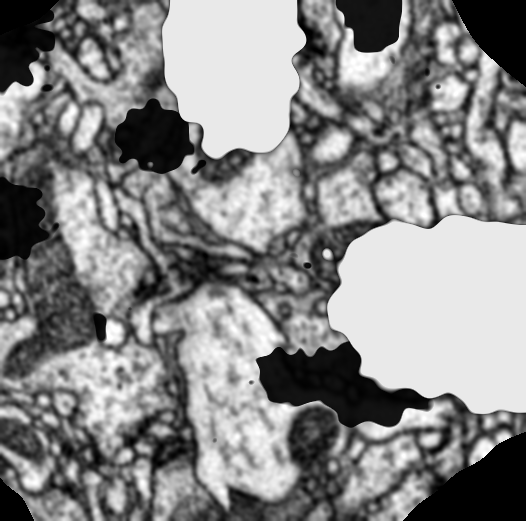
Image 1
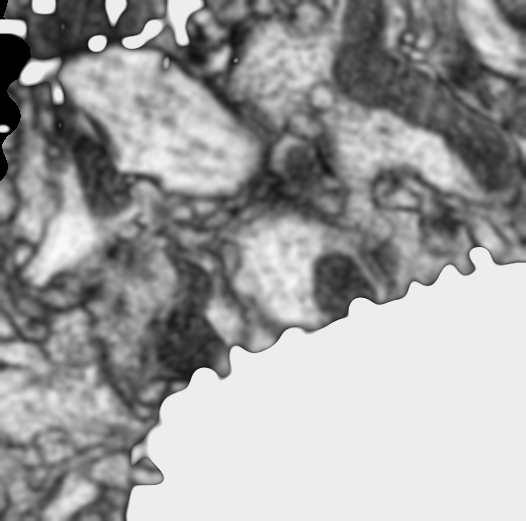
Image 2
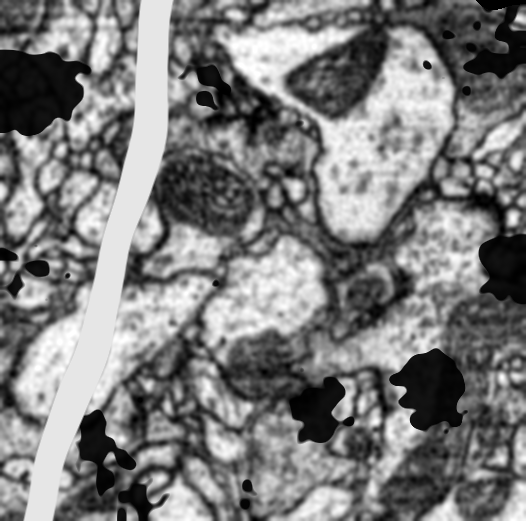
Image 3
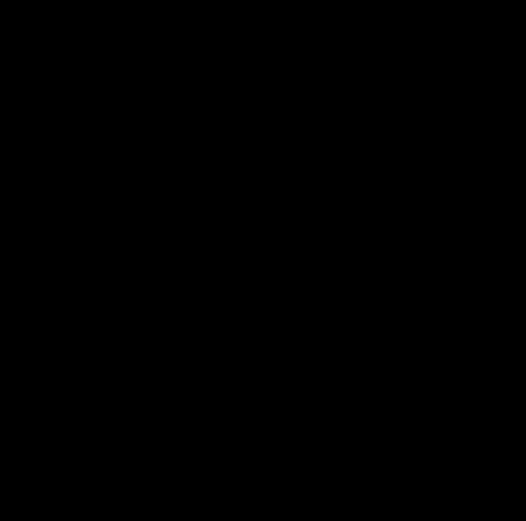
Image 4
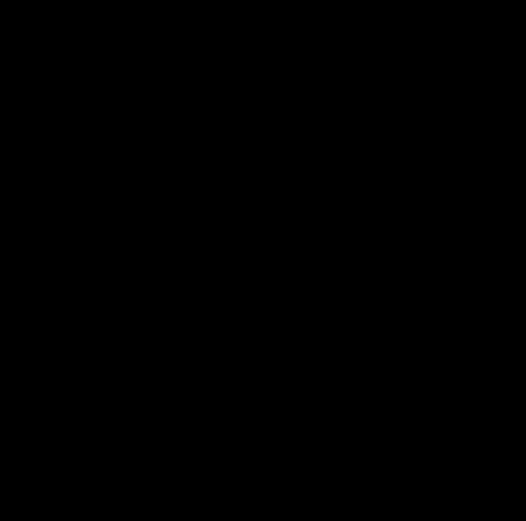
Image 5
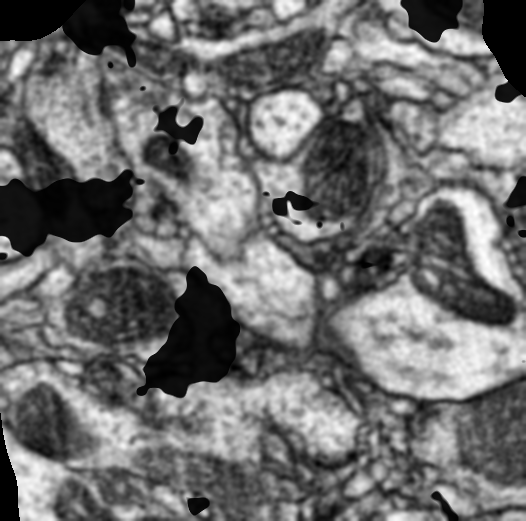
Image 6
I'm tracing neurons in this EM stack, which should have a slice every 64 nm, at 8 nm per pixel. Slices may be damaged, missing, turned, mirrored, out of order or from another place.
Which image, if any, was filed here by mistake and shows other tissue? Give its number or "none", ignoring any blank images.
none

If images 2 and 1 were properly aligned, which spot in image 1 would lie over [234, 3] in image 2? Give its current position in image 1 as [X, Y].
[111, 460]

